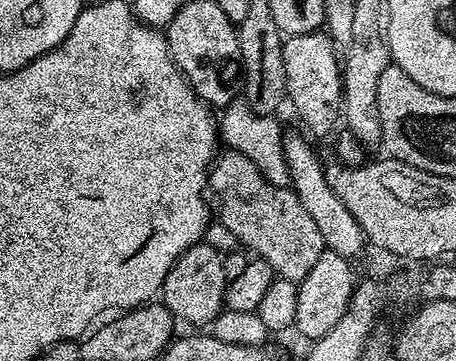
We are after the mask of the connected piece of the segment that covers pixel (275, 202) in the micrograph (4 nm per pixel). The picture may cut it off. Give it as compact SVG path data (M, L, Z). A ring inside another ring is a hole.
M226 150L216 158L207 187L215 200L216 214L221 214L218 216L222 225L231 229L242 248L271 265L274 276L301 283L327 249L319 228L303 209L297 194L288 186L267 181L254 163L238 151Z

